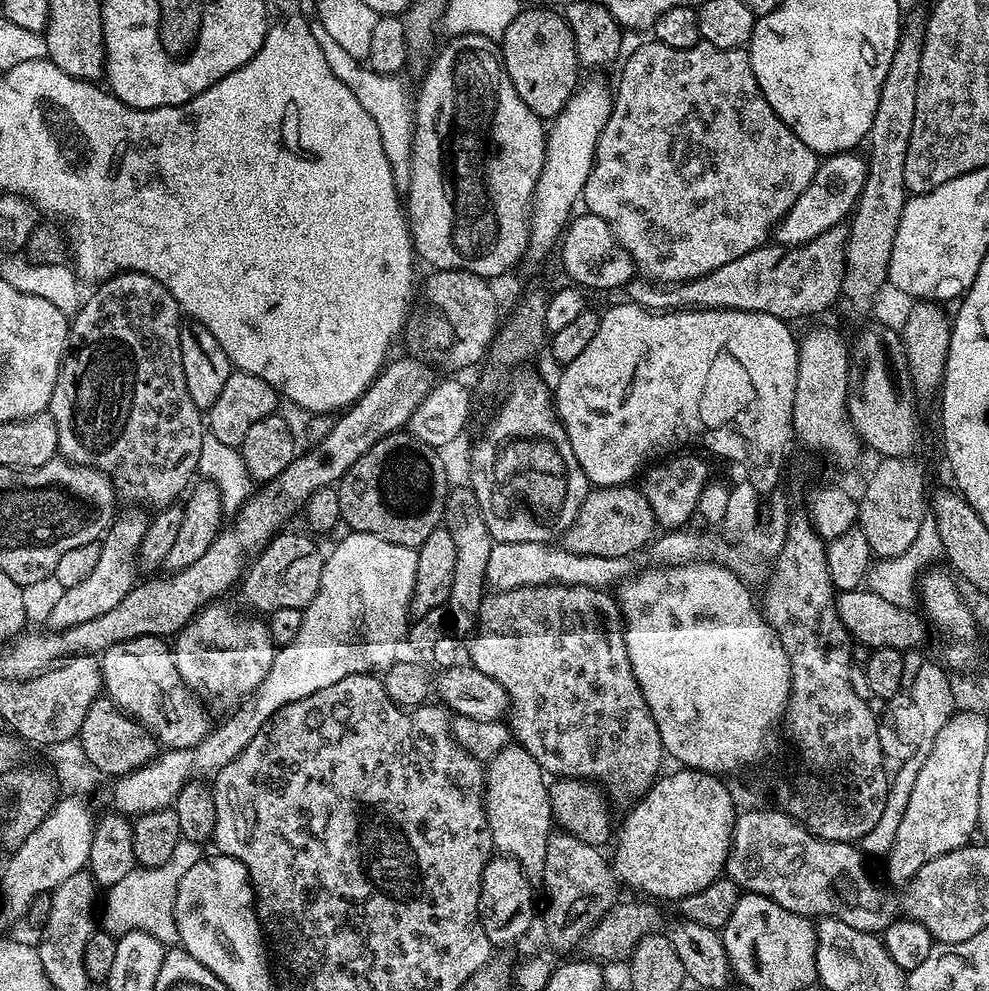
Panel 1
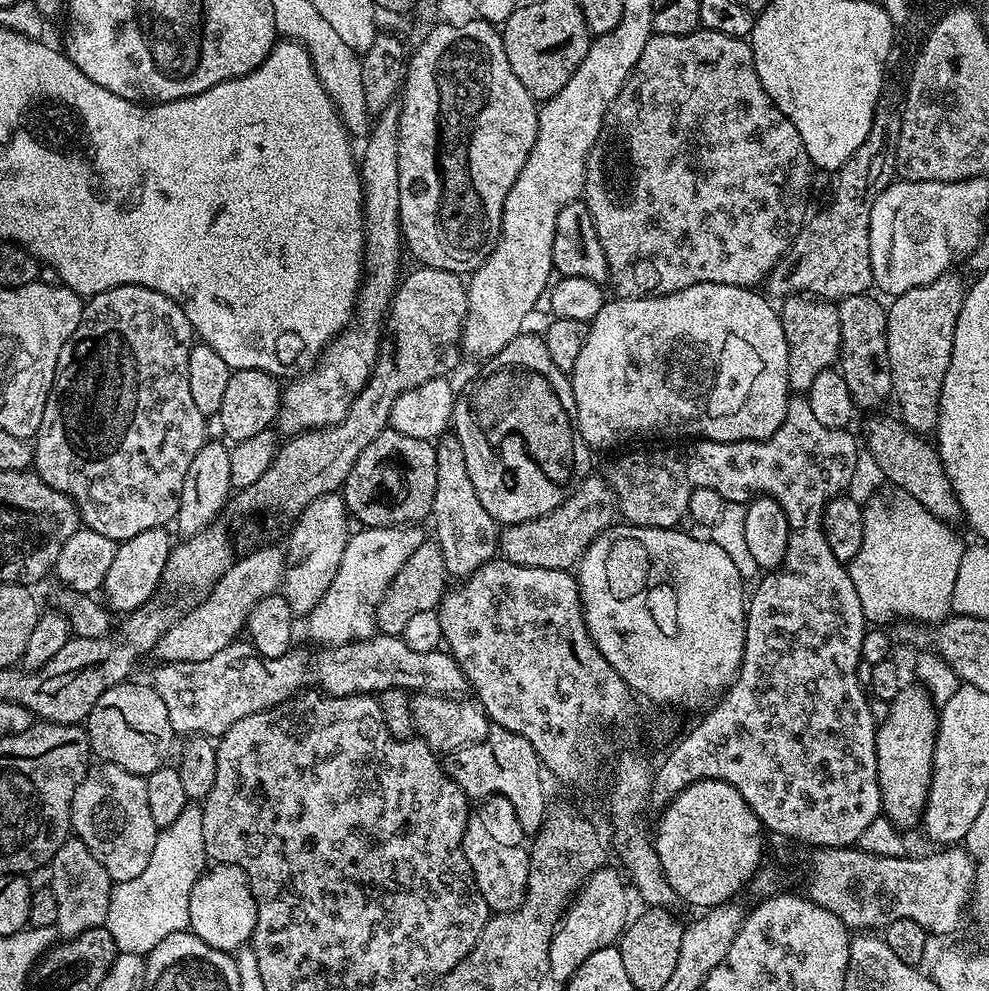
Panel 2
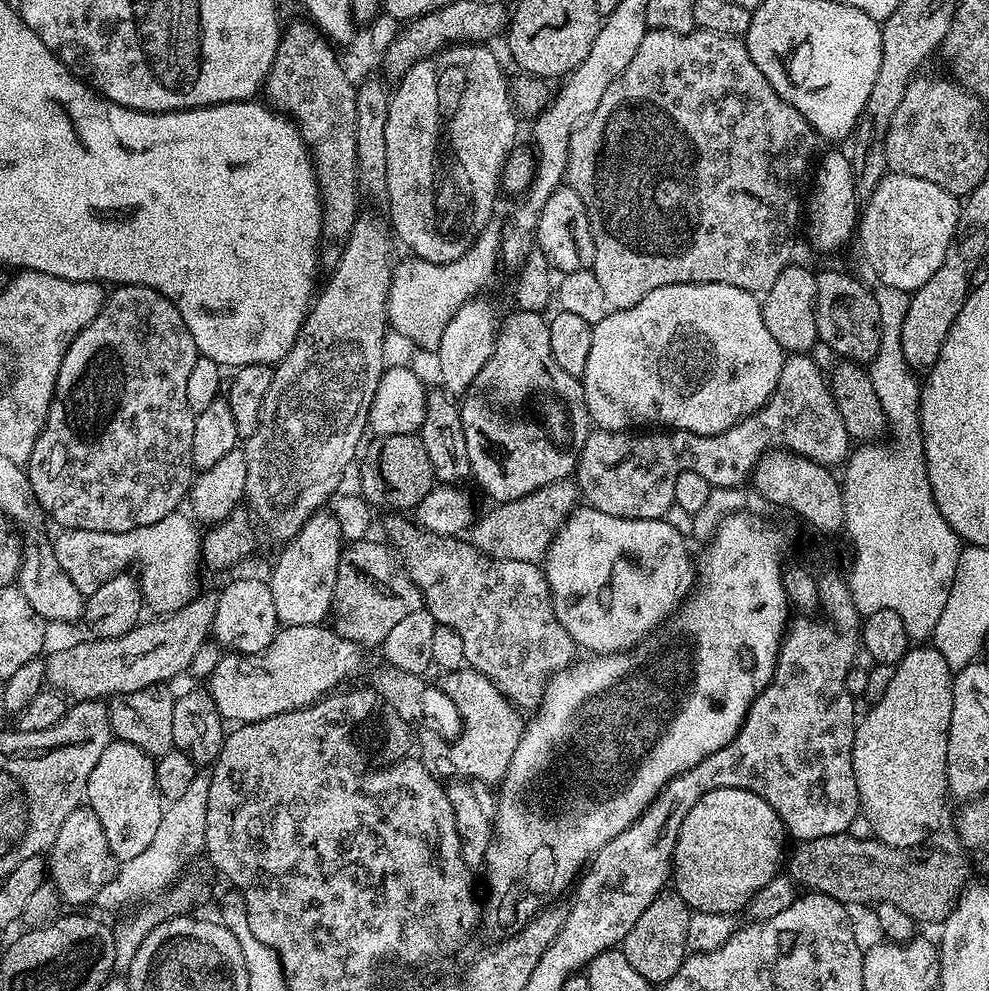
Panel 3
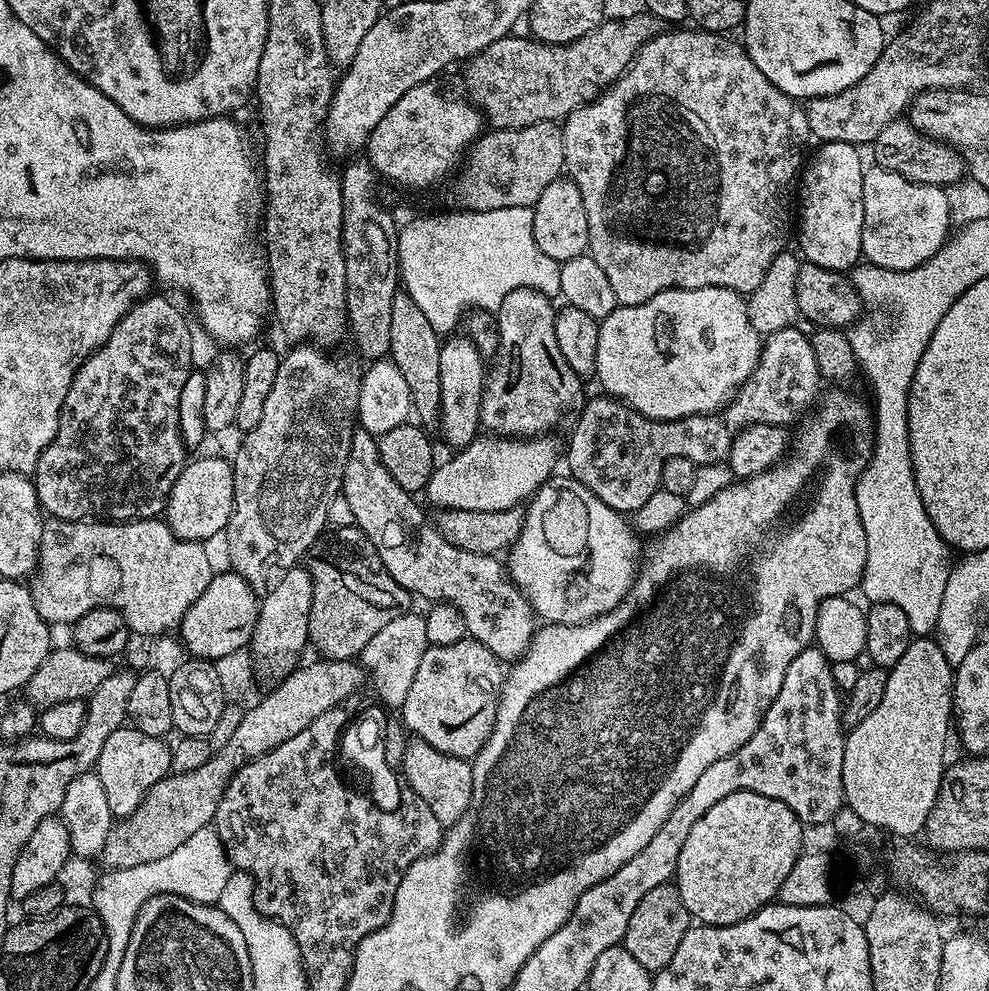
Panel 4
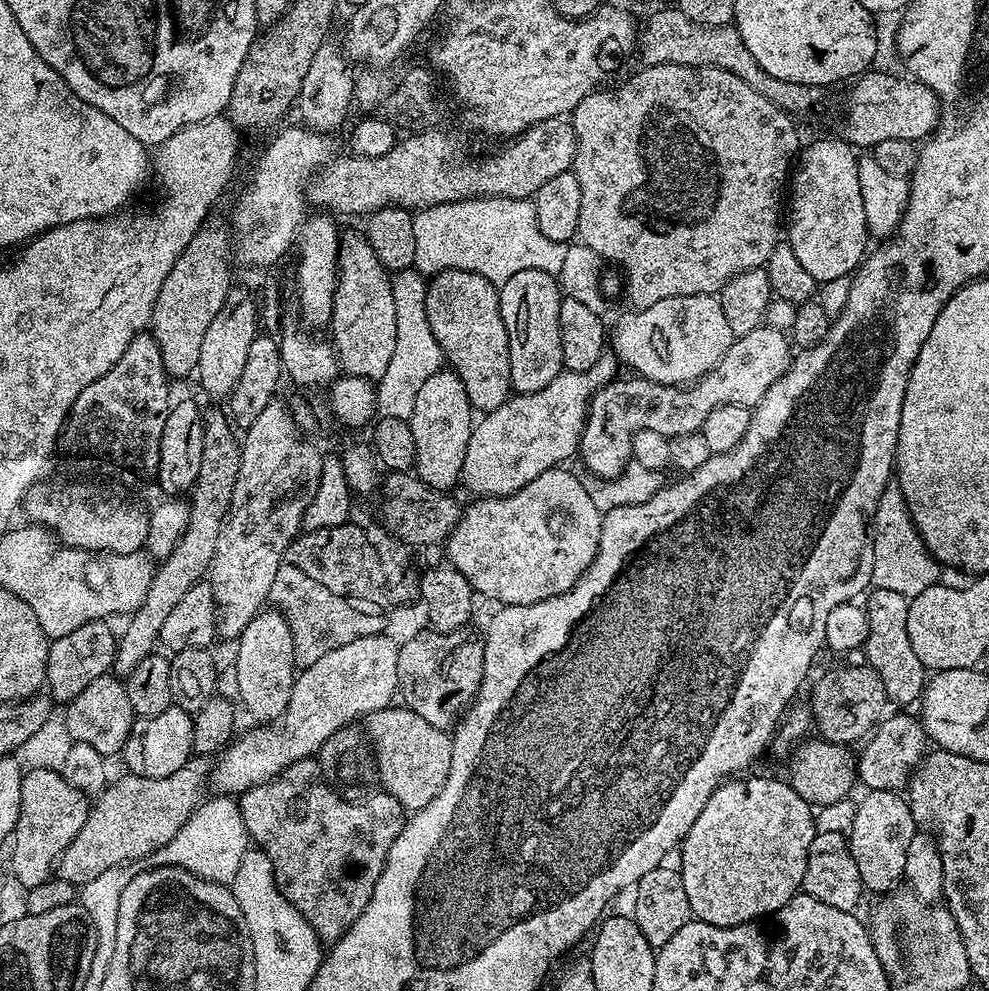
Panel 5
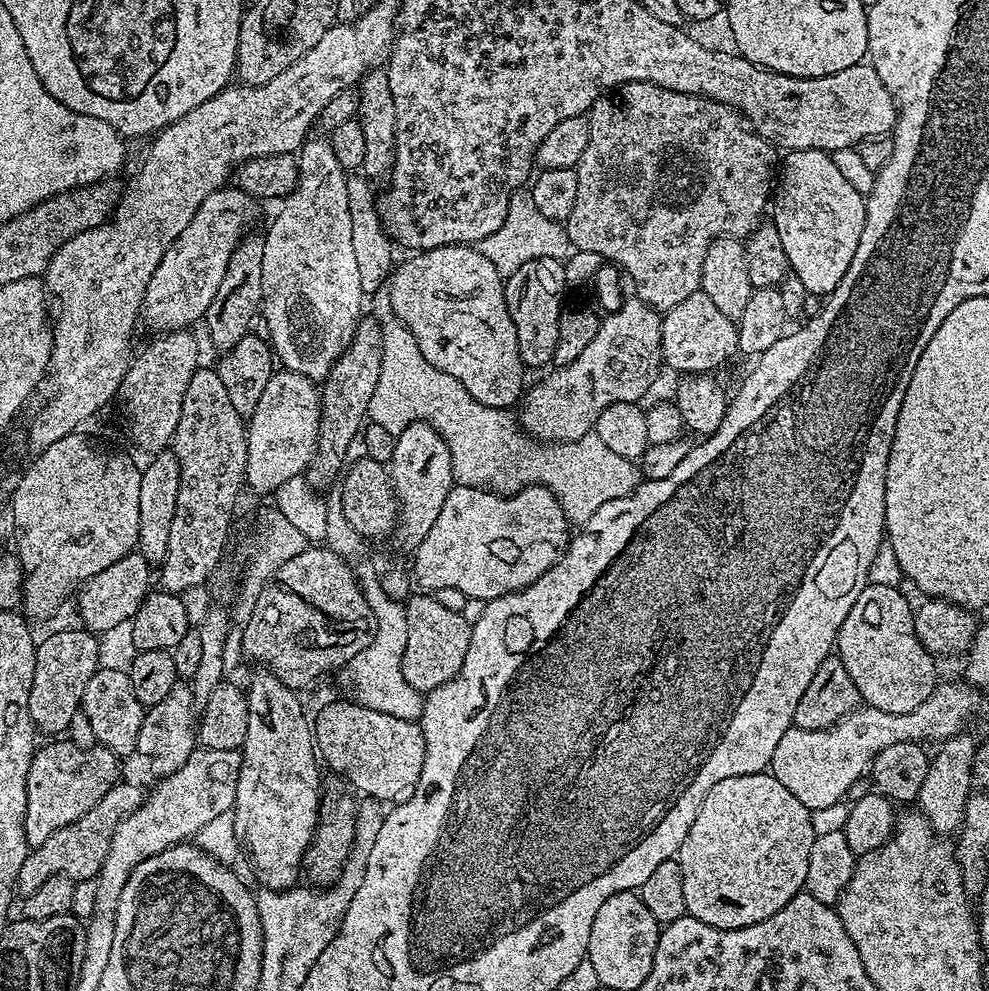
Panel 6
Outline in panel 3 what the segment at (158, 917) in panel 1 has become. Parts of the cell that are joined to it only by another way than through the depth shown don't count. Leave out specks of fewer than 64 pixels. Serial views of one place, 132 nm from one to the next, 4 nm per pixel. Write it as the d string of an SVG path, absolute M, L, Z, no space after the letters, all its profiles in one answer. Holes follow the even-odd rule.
M211 767L197 769L186 794L165 807L154 842L139 854L138 859L123 861L120 870L105 881L95 903L108 912L120 912L169 891L184 875L190 862L203 853L206 828L206 805L213 781Z

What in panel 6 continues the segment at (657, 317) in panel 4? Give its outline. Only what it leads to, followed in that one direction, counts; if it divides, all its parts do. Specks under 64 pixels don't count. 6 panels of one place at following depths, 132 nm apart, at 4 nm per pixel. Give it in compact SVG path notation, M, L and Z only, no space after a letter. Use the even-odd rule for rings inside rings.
M702 291L695 292L686 302L667 309L662 316L663 363L679 374L712 374L732 355L736 356L739 346L737 321L726 318L710 298Z

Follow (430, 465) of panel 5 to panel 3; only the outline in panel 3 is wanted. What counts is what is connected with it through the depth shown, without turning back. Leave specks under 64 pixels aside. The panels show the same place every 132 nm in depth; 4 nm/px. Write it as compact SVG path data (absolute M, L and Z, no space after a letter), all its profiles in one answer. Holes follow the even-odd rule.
M473 298L466 301L450 318L446 330L442 330L440 344L436 347L434 359L440 367L440 380L443 387L452 394L463 394L471 386L474 378L478 378L478 370L486 366L486 362L496 351L496 337L498 335L498 316L496 308L488 300Z

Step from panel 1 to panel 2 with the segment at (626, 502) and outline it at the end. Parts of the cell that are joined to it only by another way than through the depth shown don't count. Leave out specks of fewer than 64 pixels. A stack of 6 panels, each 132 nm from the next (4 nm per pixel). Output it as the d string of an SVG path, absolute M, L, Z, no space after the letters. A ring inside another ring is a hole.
M589 474L577 483L575 490L569 494L560 507L550 510L550 514L542 514L542 518L534 518L530 522L518 522L509 524L499 533L498 552L503 559L518 566L530 566L531 568L545 568L546 570L572 570L579 565L584 552L608 528L611 528L618 516L616 496L612 487L608 485L603 475Z

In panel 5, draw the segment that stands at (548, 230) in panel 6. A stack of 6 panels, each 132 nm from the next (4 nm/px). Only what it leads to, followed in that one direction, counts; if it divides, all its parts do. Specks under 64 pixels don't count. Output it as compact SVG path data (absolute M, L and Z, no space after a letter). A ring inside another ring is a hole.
M489 196L475 200L459 200L453 204L439 204L433 208L421 208L413 215L414 222L414 267L426 278L439 272L464 270L480 274L497 286L504 284L522 270L542 270L558 274L566 259L568 244L550 242L542 230L538 230L536 206L531 199L515 200L501 196Z

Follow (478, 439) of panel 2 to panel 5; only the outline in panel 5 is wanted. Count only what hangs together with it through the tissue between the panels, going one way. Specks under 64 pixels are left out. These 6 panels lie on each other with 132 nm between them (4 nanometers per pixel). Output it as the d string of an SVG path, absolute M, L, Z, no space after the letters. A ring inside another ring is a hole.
M522 270L499 285L500 313L510 342L513 393L538 392L565 371L558 310L562 293L557 277L542 270Z

